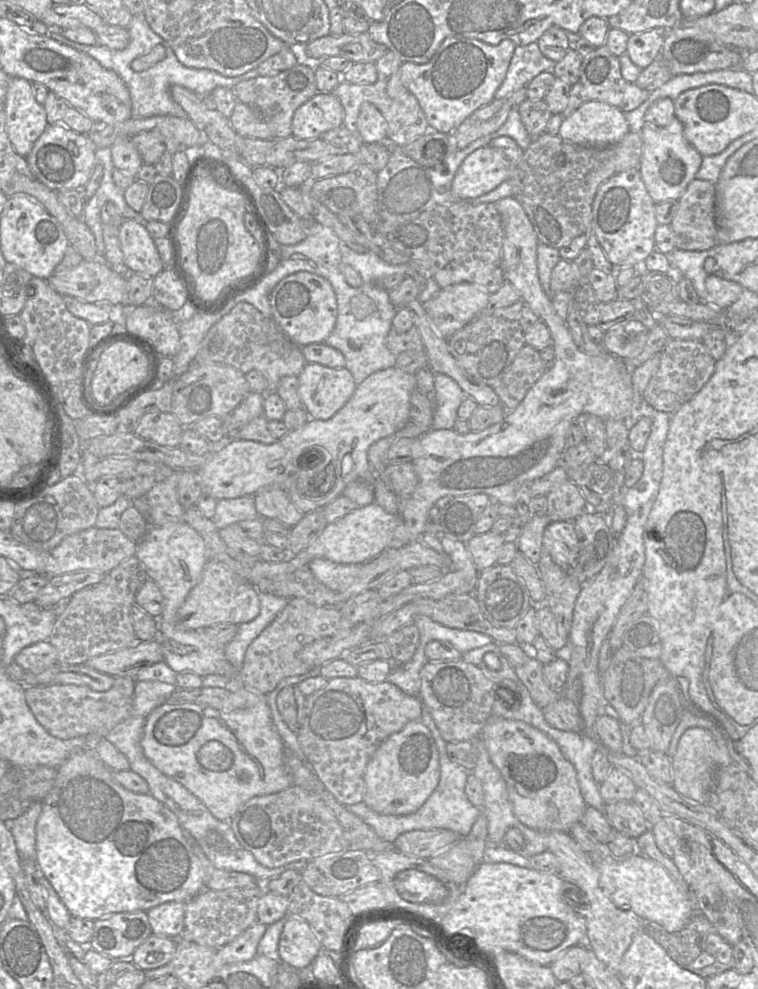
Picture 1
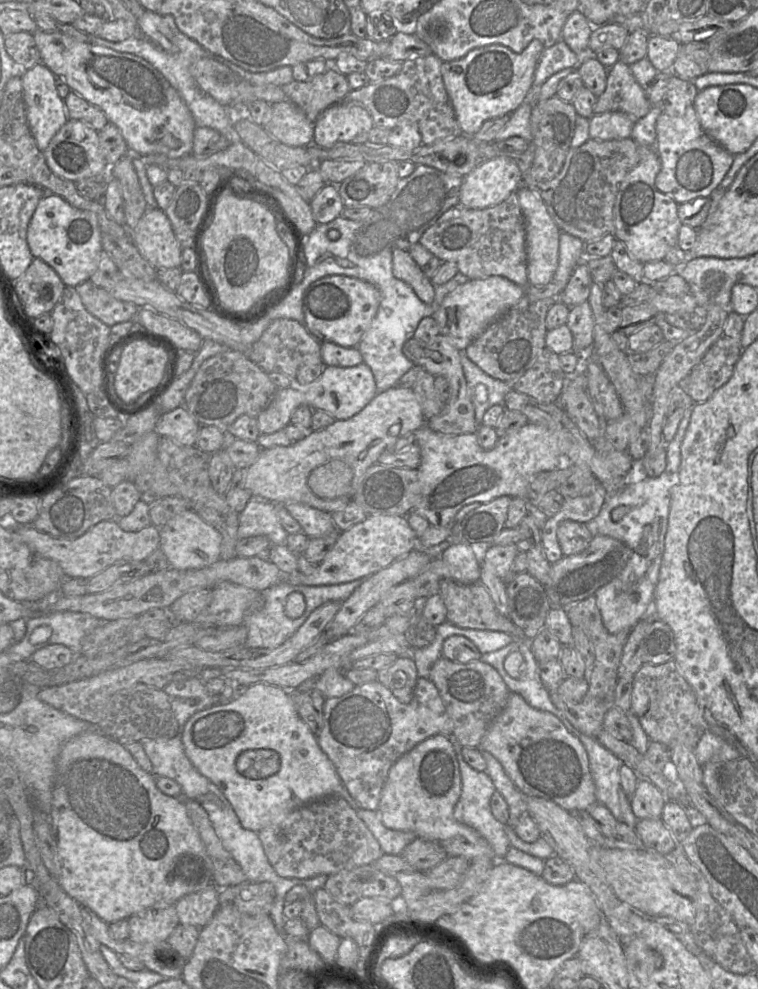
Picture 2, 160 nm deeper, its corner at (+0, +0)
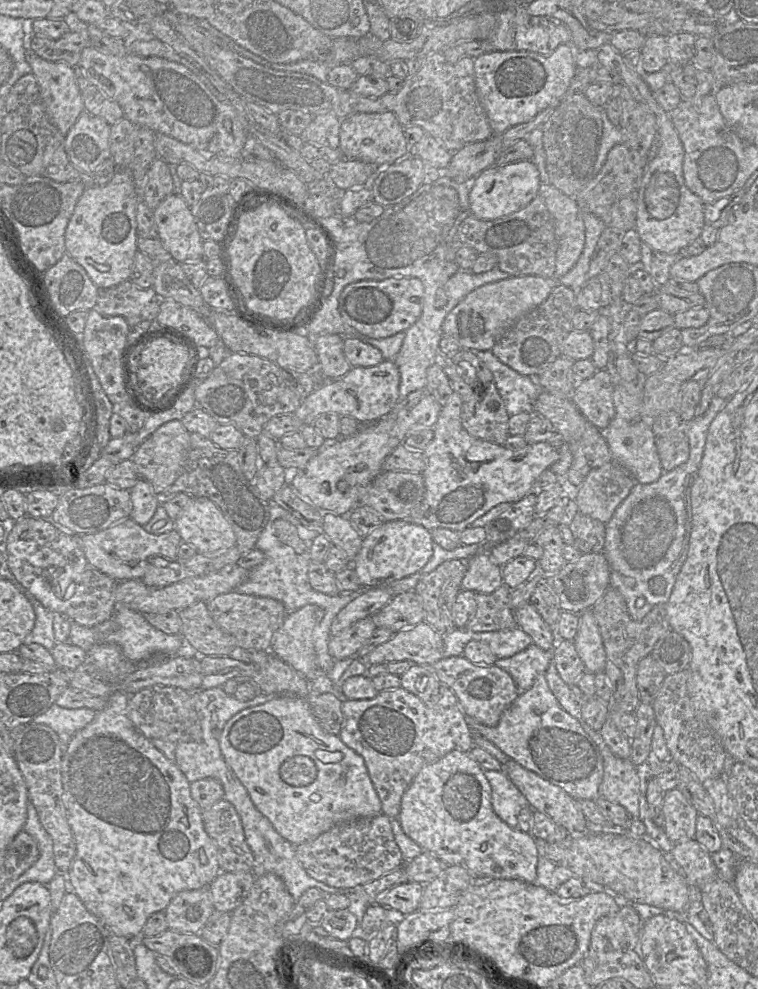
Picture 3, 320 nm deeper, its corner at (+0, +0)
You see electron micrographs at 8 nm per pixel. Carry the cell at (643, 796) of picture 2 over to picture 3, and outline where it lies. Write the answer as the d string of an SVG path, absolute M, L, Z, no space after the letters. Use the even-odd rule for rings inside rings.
M678 789L665 792L661 811L663 830L670 841L675 843L694 839L699 813L682 792Z

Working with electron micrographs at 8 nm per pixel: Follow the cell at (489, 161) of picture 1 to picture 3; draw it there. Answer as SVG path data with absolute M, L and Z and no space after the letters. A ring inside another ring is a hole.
M532 160L491 166L474 178L469 193L470 210L484 220L509 215L525 208L536 198L541 184L539 170Z

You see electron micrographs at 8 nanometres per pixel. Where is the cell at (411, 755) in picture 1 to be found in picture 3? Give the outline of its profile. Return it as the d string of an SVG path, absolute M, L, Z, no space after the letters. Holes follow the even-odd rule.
M453 750L438 761L425 766L405 791L397 820L405 834L415 841L423 852L447 865L461 866L474 877L536 882L539 859L536 839L530 833L510 827L496 815L491 803L491 786L484 770L469 752Z

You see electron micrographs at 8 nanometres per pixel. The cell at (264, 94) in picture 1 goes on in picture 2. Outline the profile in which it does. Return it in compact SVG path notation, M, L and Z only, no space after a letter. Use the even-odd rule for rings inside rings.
M332 66L308 81L292 81L282 86L288 101L301 108L310 121L341 101L351 91L346 75Z

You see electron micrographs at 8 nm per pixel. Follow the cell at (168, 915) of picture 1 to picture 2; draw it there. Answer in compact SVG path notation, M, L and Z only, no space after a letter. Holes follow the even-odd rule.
M213 883L195 893L178 900L174 907L182 925L203 927L211 921L218 910L218 892L220 889Z

